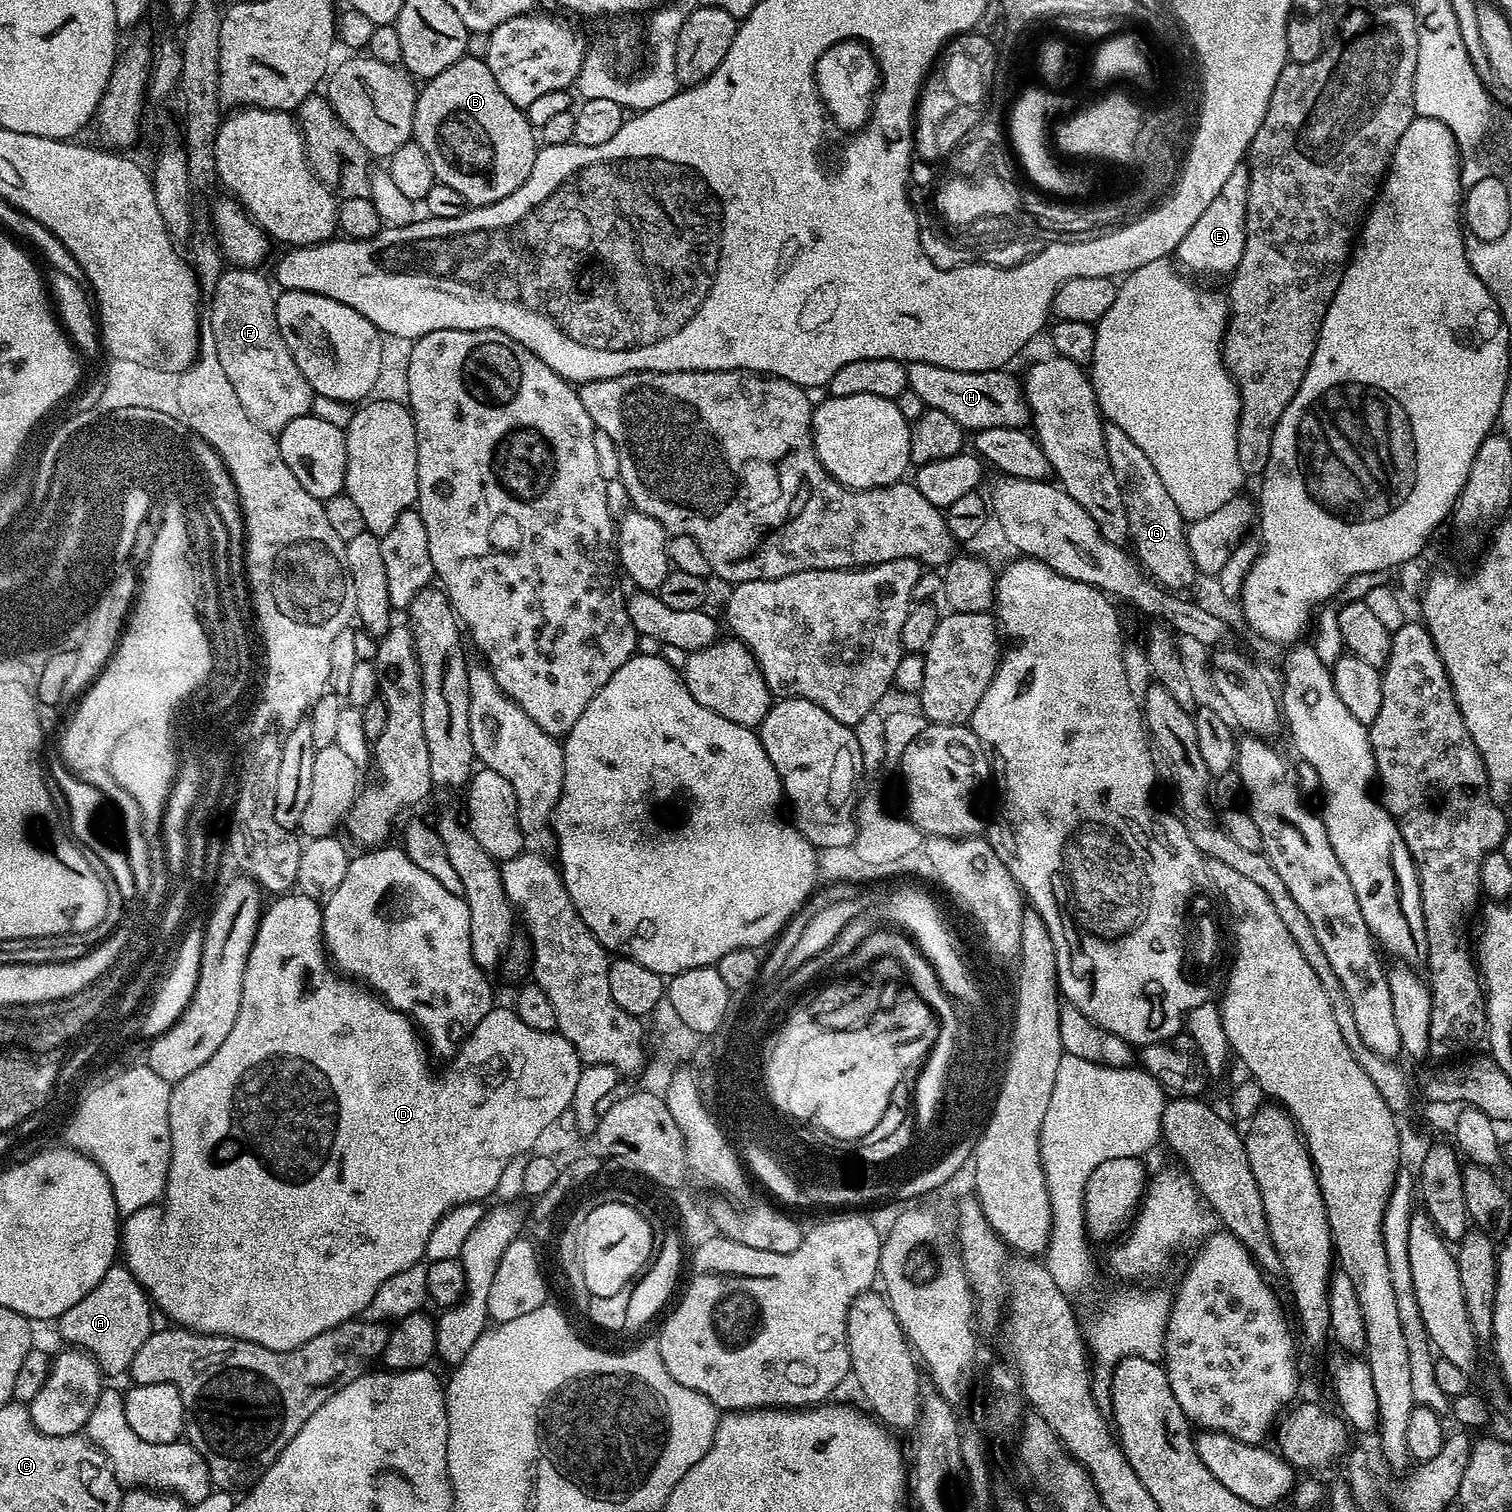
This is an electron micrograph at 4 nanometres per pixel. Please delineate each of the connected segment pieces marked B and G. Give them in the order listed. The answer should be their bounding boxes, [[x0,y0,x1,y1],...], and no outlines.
[[412,54,538,206],[1104,423,1198,590]]

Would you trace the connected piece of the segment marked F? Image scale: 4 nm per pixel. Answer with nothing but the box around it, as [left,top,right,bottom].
[210,267,314,434]

